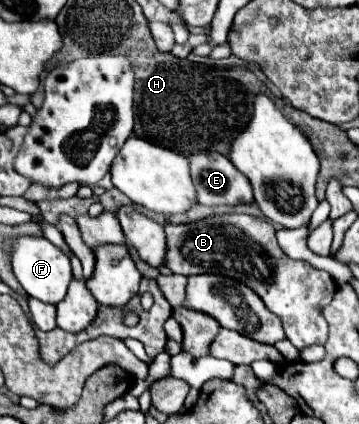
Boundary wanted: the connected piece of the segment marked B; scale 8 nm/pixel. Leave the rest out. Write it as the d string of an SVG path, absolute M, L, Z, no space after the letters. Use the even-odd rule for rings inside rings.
M224 214L192 224L166 224L164 232L164 266L168 266L172 274L222 274L242 280L258 292L270 312L280 316L286 338L298 350L326 342L328 324L322 316L322 308L332 302L336 282L328 272L318 270L308 262L288 258L280 250L270 222L248 214Z

